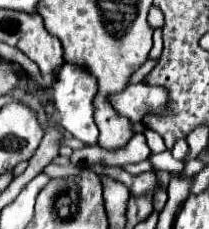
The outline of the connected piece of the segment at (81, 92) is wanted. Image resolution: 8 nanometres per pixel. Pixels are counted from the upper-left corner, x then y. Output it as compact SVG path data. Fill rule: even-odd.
M64 63L62 69L58 69L58 75L52 83L52 97L60 117L60 125L68 129L84 145L96 145L96 137L98 137L98 129L92 117L94 93L96 93L96 81L94 77L90 77L90 73L86 73L86 69L74 69L74 65L70 63Z

